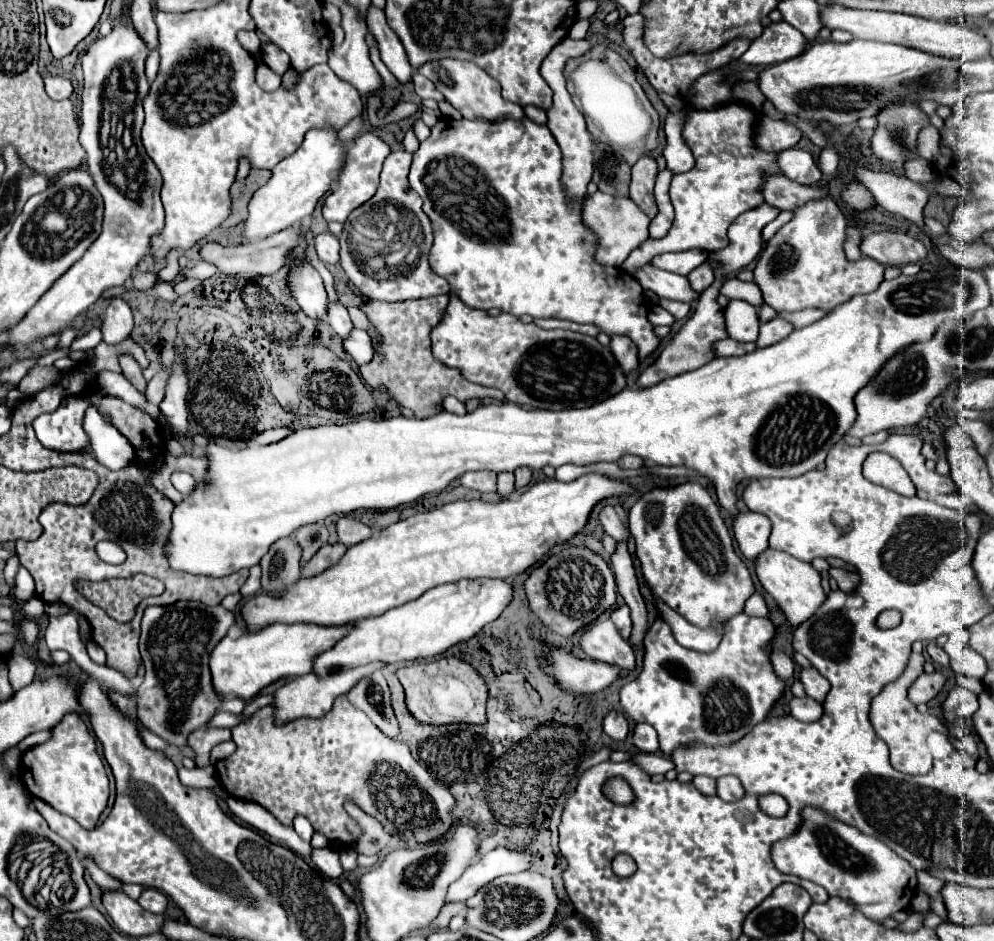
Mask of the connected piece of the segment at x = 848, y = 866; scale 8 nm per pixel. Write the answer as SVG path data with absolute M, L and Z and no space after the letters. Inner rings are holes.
M805 806L801 810L801 824L797 832L775 842L771 854L779 872L823 886L829 896L843 898L875 922L905 910L917 888L915 870L907 860L897 856L881 840L867 836L855 826L839 822L813 806Z

